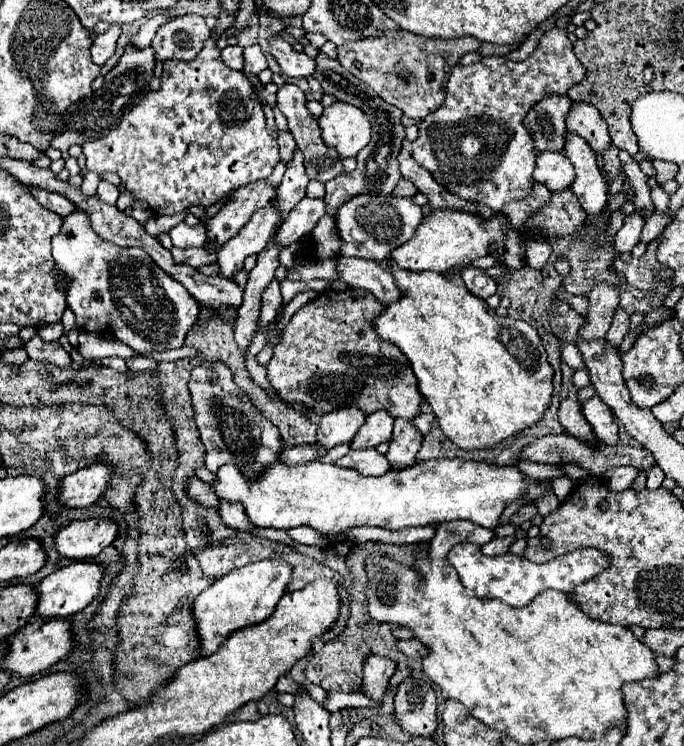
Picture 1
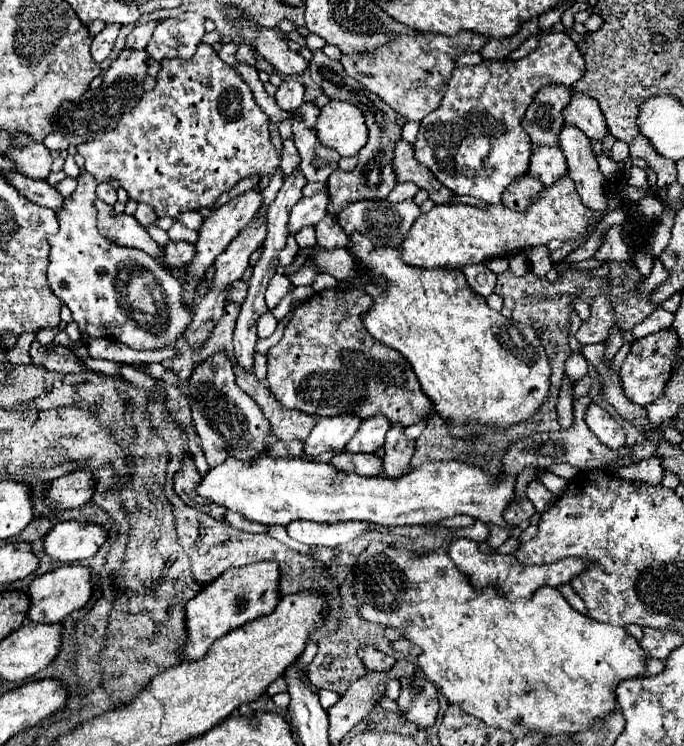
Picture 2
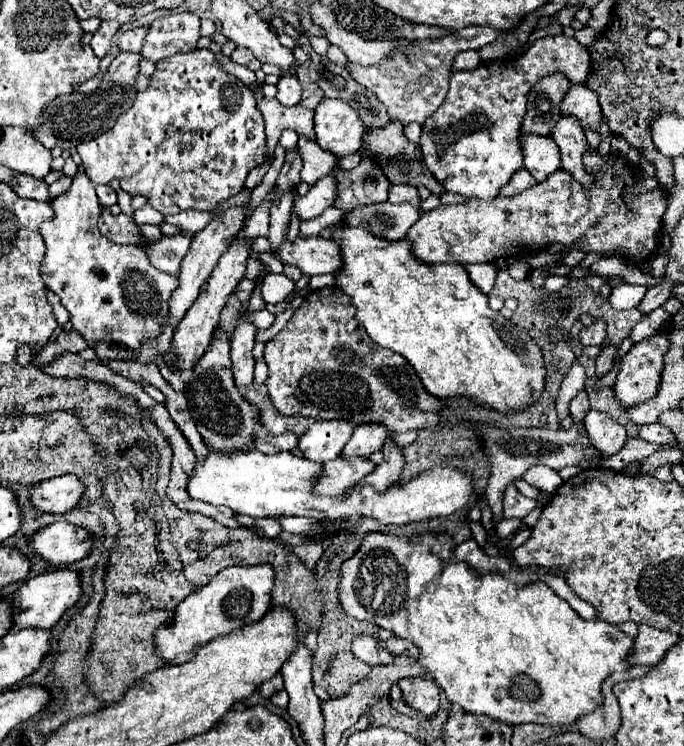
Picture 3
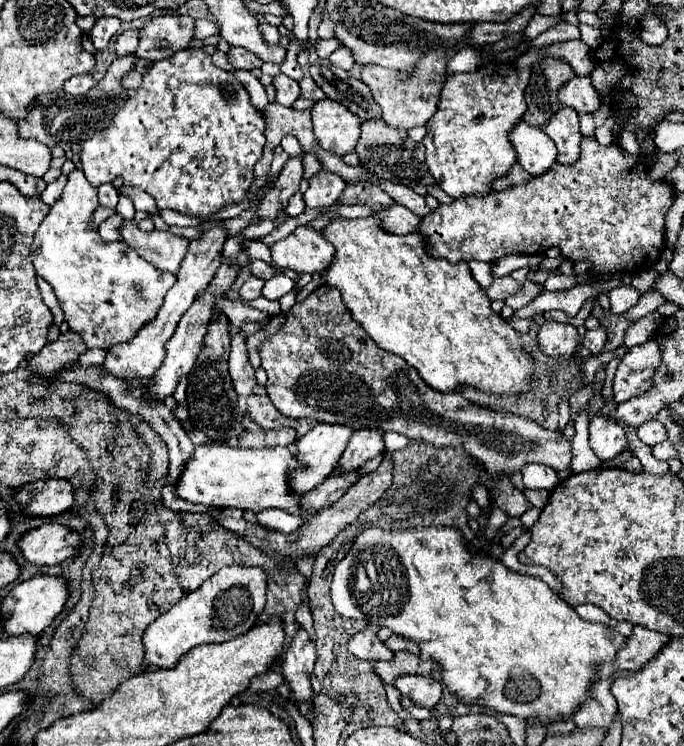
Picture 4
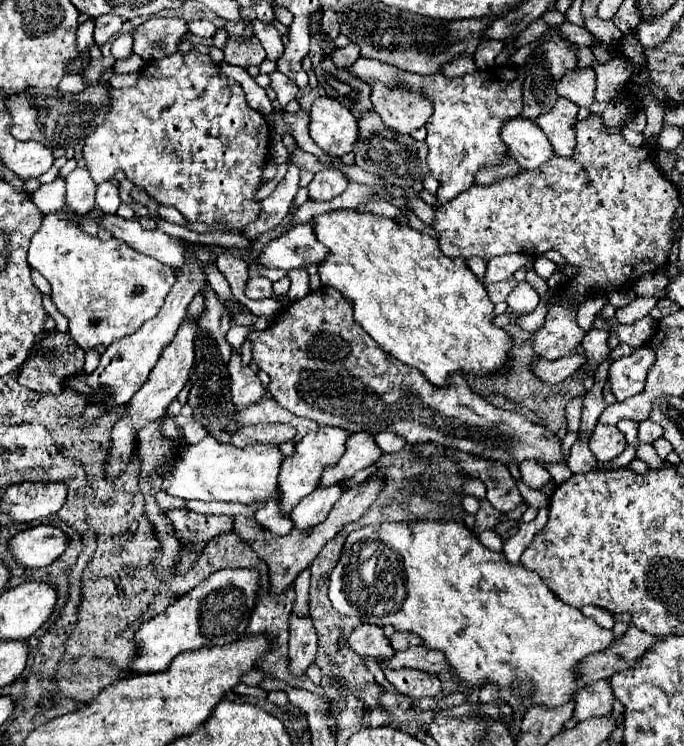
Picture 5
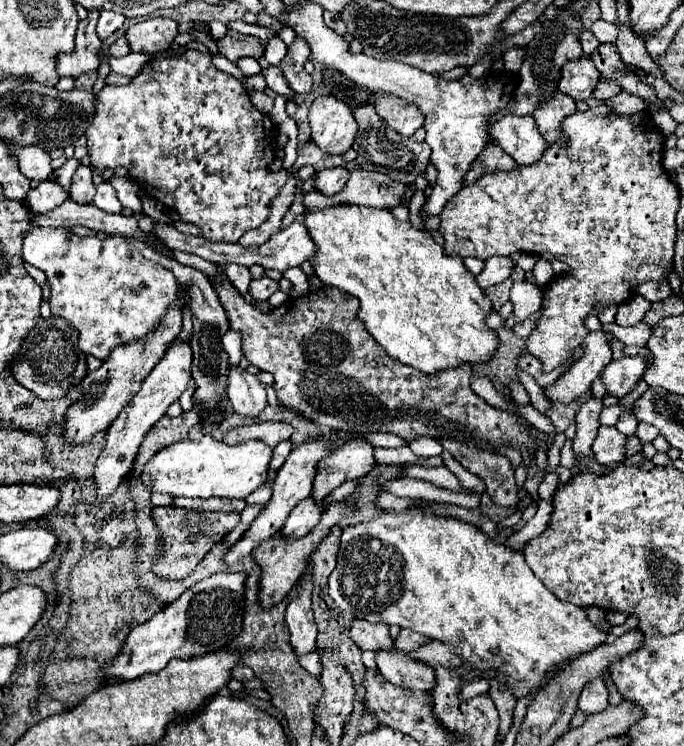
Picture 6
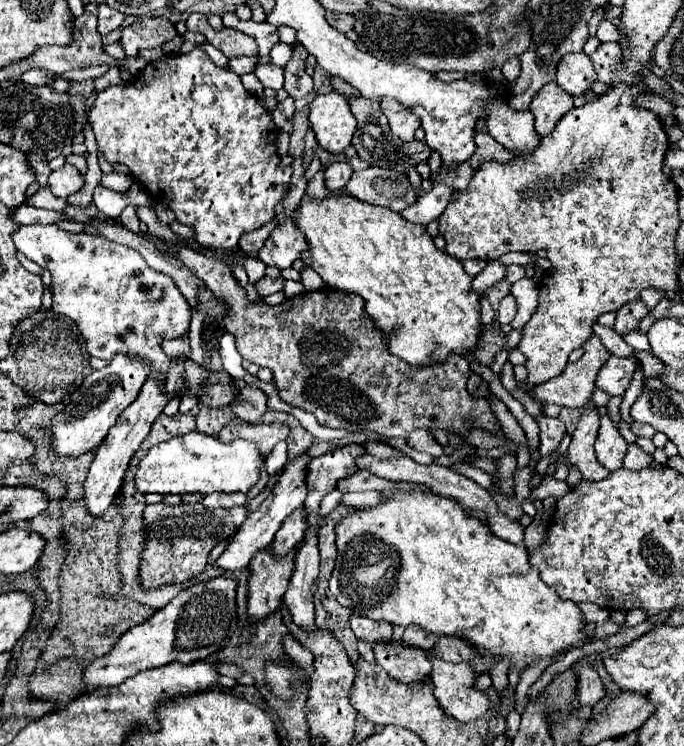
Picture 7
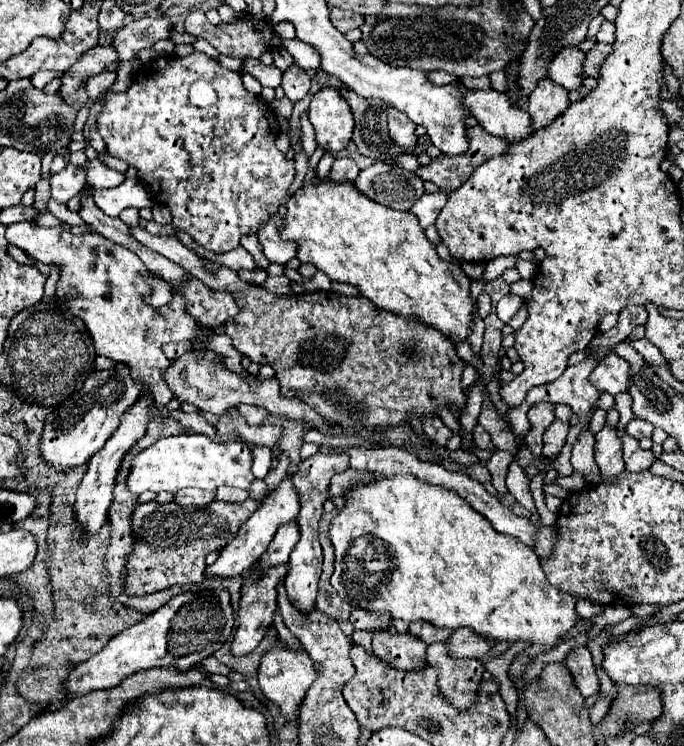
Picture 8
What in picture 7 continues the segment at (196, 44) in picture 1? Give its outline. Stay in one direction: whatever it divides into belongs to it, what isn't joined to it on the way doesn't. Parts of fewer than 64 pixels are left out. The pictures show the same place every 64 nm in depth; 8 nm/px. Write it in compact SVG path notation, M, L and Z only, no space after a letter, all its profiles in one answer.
M142 18L122 30L122 46L126 50L126 56L136 56L140 50L158 48L176 36L178 32L170 20Z

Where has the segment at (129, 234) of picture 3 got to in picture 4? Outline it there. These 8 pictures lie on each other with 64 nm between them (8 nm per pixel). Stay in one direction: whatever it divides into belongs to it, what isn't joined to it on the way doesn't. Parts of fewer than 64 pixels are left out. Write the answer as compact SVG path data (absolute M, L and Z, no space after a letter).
M114 214L114 216L106 218L106 220L98 226L98 232L100 232L100 236L102 236L104 240L108 240L108 242L112 242L112 240L122 240L122 236L120 236L122 224L124 224L122 216L120 216L120 214Z

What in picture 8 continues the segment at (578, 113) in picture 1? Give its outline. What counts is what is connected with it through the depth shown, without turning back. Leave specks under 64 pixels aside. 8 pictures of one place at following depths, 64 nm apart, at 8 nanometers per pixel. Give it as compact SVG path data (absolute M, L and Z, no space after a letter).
M566 48L560 50L550 62L548 62L548 74L550 80L558 82L566 90L578 90L582 86L584 78L584 52L578 48Z

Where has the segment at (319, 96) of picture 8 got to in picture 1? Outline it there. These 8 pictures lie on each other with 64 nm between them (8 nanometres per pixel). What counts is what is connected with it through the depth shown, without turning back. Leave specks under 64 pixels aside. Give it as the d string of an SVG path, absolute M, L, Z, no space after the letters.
M336 102L324 108L318 122L324 142L342 158L354 158L372 138L368 116L360 108L346 102Z

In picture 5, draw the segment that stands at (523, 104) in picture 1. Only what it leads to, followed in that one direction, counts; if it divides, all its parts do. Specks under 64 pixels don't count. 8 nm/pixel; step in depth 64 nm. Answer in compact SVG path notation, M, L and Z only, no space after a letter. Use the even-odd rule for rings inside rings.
M572 46L572 48L576 50L576 58L578 58L576 64L578 64L580 70L584 70L584 68L588 68L588 66L592 66L596 62L590 46ZM358 58L350 68L354 76L364 82L372 82L372 78L380 82L418 82L412 84L414 90L420 90L432 98L434 114L425 124L428 144L428 168L432 176L440 176L438 188L438 206L446 200L456 198L460 192L468 190L474 184L474 176L478 170L488 166L500 166L508 156L508 148L500 138L500 130L504 122L520 116L522 112L522 84L526 72L522 66L514 68L490 68L474 74L466 74L460 78L446 78L444 74L420 76L402 72L394 66L382 64L378 60Z

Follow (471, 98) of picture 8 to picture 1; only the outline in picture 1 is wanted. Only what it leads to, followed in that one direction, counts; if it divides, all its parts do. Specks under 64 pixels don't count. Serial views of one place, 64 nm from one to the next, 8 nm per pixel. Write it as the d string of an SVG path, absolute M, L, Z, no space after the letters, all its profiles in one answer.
M538 152L534 180L552 192L568 190L574 182L574 166L564 152Z

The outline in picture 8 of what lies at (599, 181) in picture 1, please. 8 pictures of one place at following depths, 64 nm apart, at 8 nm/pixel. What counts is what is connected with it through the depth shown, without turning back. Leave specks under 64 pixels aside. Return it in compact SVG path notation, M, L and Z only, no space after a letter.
M550 78L540 80L536 90L528 98L528 112L532 116L532 128L534 130L546 128L568 106L570 106L568 90L564 90L560 84L552 82Z

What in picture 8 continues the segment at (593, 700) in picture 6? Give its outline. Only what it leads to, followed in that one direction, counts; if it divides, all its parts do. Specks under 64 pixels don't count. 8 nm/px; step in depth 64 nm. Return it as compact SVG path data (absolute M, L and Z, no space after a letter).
M586 646L576 648L568 654L566 668L570 670L570 674L574 678L574 684L580 690L580 694L584 694L584 698L590 698L590 696L600 692L600 680L596 676L592 656L590 656Z

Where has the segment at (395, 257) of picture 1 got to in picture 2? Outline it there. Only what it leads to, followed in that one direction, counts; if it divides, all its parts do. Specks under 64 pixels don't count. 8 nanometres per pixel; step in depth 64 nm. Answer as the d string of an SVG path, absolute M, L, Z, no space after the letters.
M566 176L554 186L542 190L536 202L526 212L508 210L498 206L470 206L470 204L444 204L434 206L428 214L420 214L408 238L402 242L402 260L418 268L462 268L466 264L480 264L490 258L510 256L532 246L544 246L550 240L570 240L582 234L592 218L592 210L580 202L574 182Z

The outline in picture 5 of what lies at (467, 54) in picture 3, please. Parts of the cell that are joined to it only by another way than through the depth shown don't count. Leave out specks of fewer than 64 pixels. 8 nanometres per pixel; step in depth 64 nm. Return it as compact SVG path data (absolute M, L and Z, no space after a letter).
M458 56L454 58L452 62L448 62L442 70L444 76L448 78L456 78L456 76L464 76L464 74L472 74L476 72L476 64L474 64L474 58L472 56Z

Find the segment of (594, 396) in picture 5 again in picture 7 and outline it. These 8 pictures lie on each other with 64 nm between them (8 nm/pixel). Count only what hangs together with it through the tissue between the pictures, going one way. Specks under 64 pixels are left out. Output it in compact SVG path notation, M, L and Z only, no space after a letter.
M588 406L576 424L576 430L572 434L572 442L568 448L570 462L582 472L586 480L600 480L608 474L608 470L604 470L598 464L596 454L594 454L594 442L596 442L598 428L600 428L598 408Z

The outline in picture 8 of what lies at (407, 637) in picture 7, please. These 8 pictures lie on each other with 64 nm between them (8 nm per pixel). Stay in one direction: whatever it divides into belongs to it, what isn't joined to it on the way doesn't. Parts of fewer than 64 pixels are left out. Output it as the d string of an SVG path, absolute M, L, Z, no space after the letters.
M410 622L408 632L412 632L412 636L416 636L418 640L422 640L422 642L426 642L426 644L442 642L442 640L446 640L446 638L452 634L452 630L434 628L434 626L428 624L428 622Z

